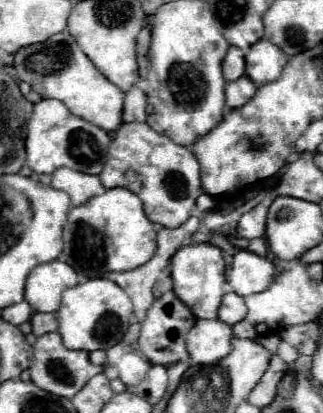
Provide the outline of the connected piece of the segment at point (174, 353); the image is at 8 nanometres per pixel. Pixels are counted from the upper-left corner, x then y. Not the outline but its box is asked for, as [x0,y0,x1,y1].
[136,290,196,366]

